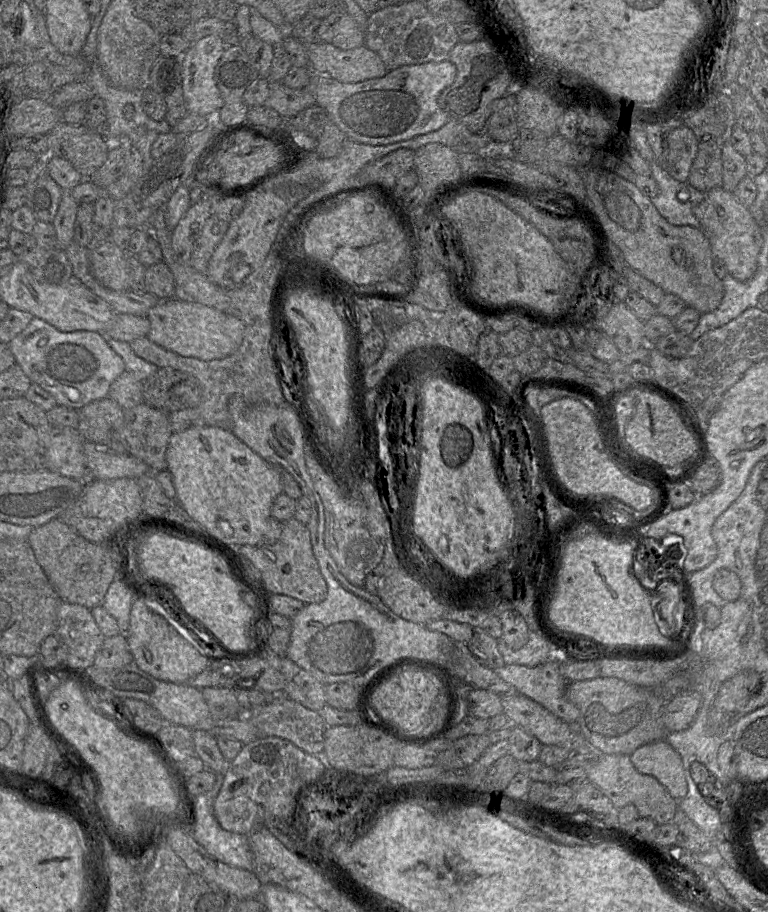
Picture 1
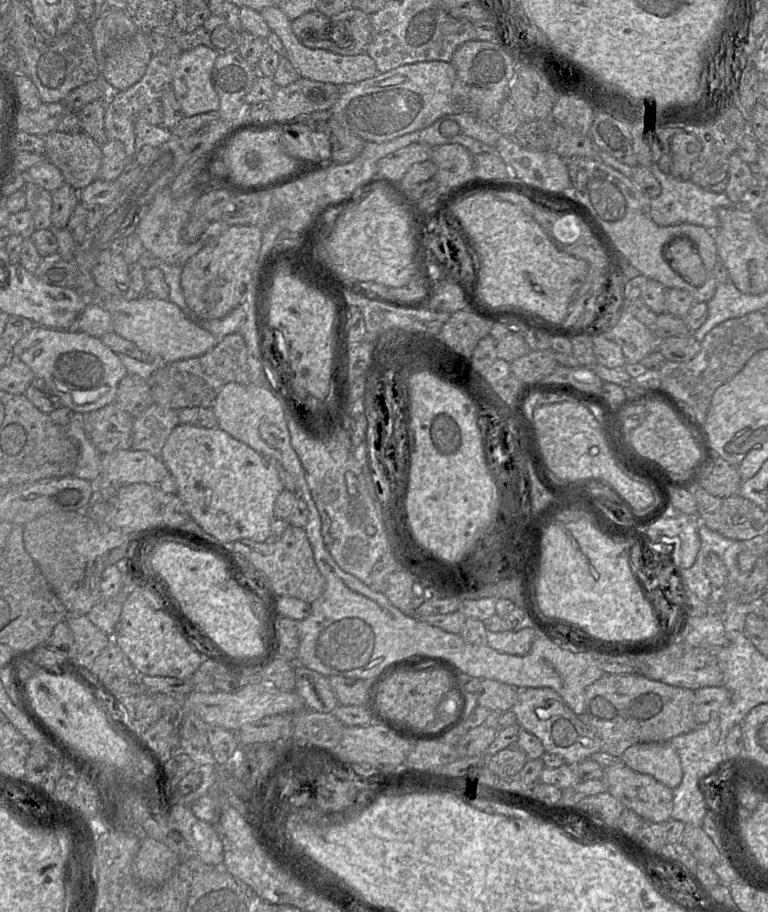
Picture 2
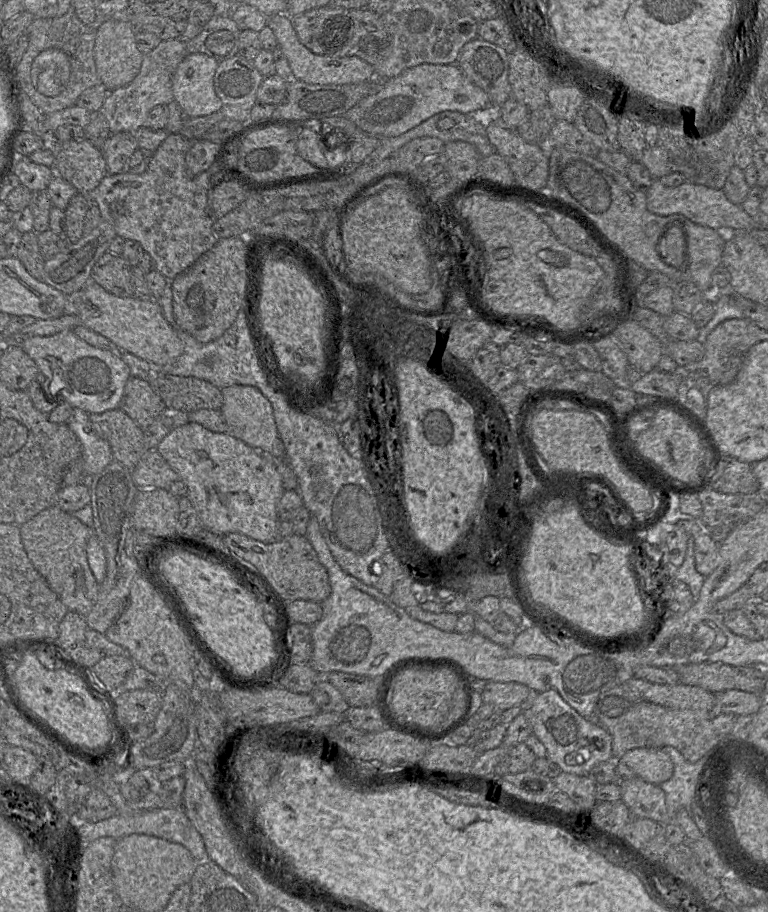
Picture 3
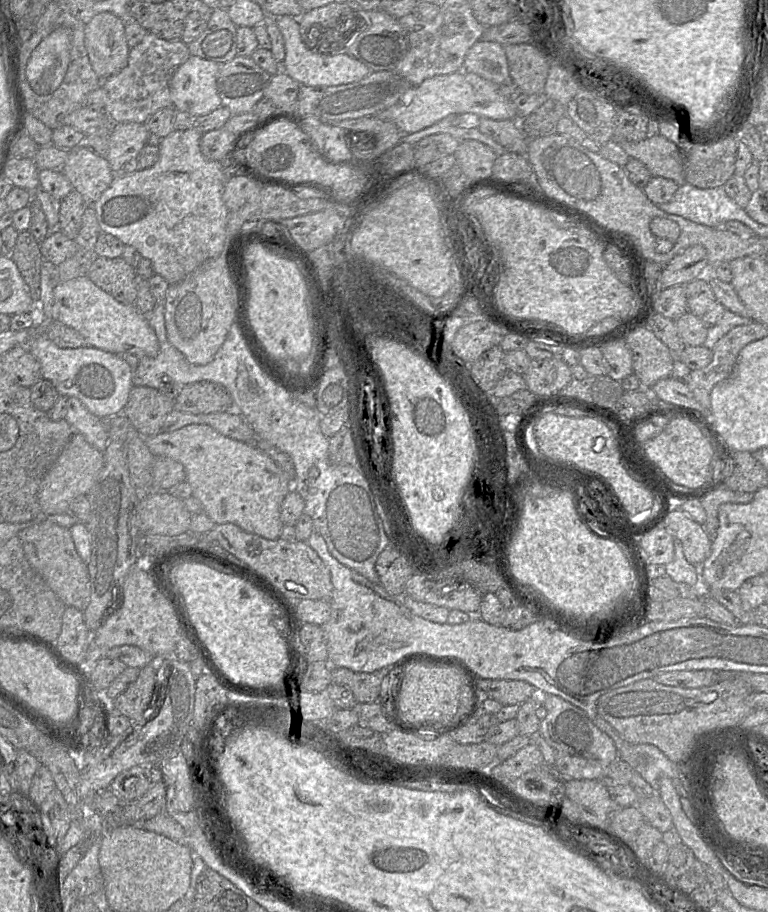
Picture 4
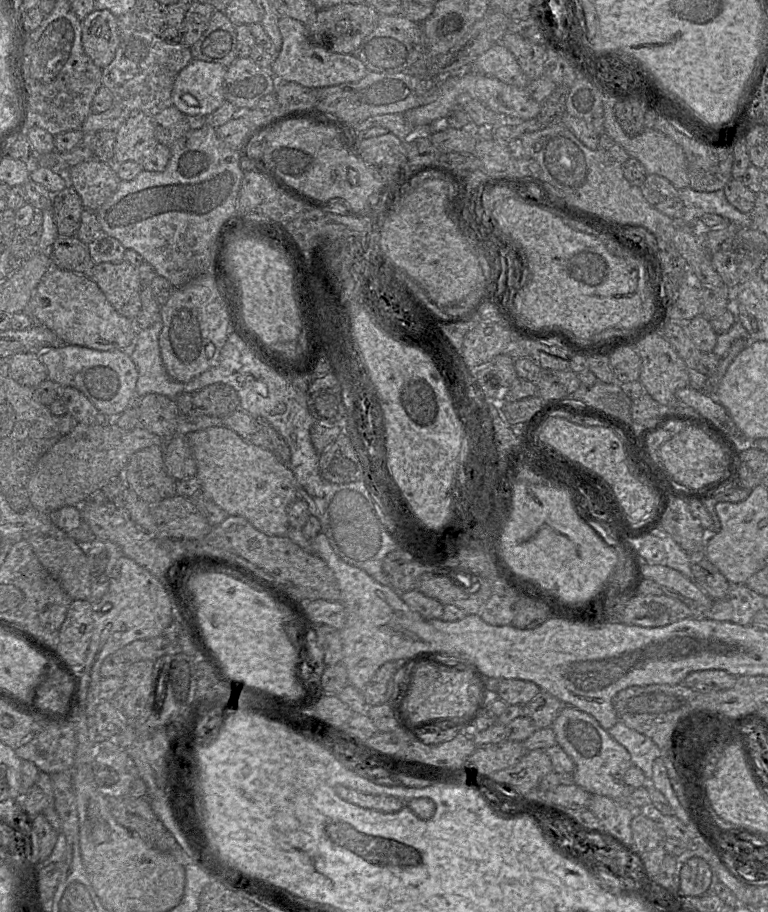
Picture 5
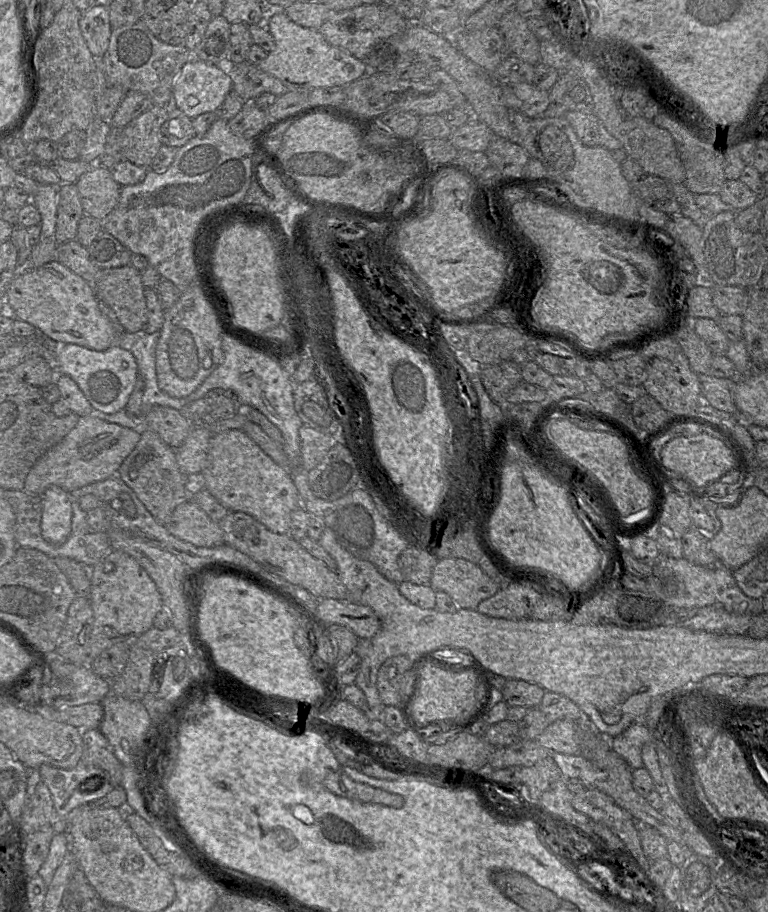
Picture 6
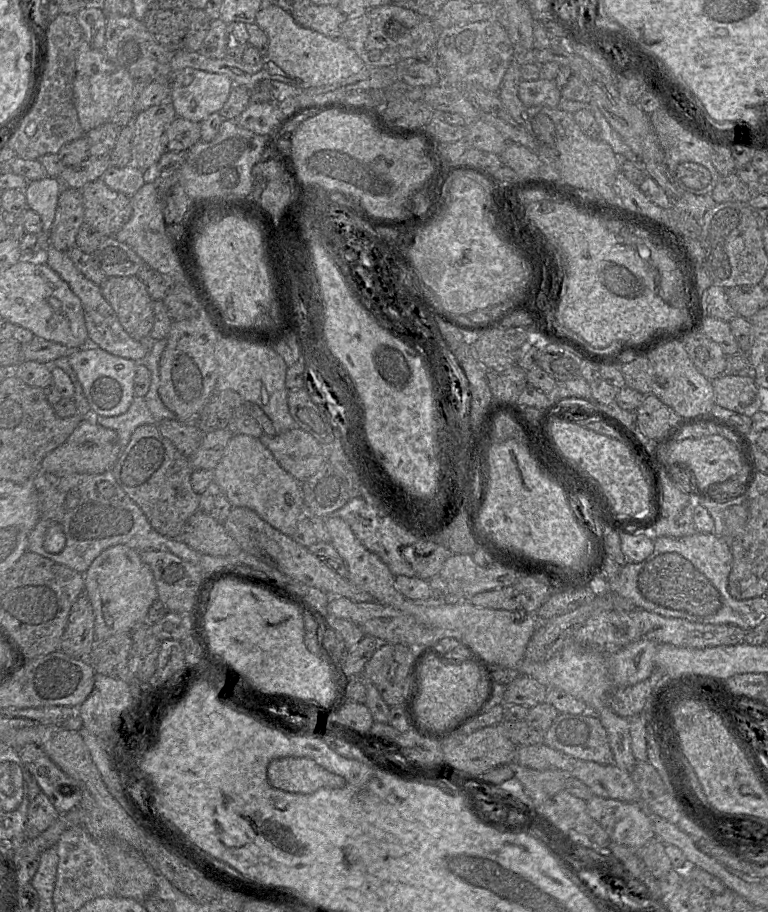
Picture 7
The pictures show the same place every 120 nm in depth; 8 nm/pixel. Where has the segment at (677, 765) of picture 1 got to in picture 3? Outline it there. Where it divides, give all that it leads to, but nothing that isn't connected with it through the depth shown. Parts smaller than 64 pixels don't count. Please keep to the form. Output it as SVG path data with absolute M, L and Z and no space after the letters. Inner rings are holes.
M658 748L631 749L620 758L620 761L637 777L656 785L668 781L674 773L671 758Z

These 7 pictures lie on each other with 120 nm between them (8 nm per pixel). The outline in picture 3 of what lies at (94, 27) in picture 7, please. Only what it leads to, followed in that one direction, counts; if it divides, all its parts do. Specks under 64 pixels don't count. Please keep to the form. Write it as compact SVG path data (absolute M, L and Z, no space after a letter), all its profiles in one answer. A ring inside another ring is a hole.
M111 17L95 29L94 62L101 83L108 91L126 86L139 73L143 56L136 44L135 28L124 17Z

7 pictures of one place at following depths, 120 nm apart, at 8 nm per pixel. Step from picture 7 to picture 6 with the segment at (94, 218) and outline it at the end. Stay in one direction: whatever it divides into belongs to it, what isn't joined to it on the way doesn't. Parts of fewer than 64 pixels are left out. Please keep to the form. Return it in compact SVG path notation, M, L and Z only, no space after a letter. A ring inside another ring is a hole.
M101 165L92 166L75 184L84 214L99 221L104 221L113 211L122 191L122 186L113 179L110 170Z

